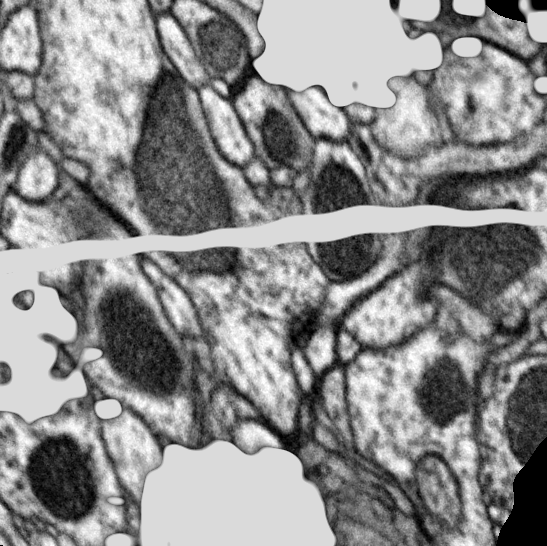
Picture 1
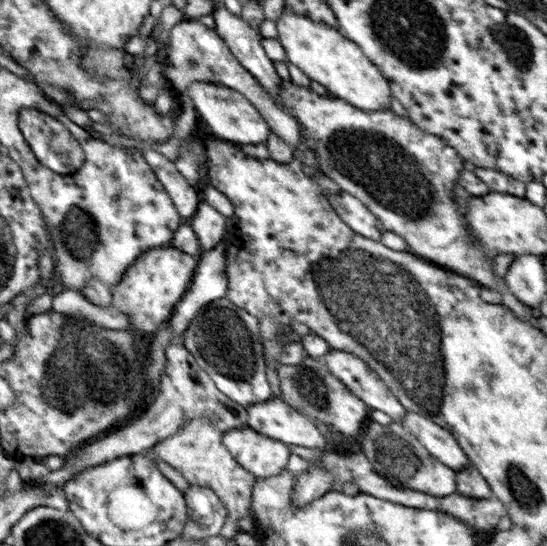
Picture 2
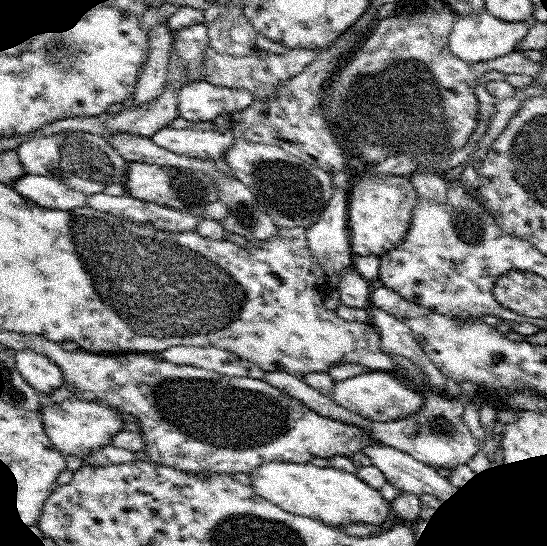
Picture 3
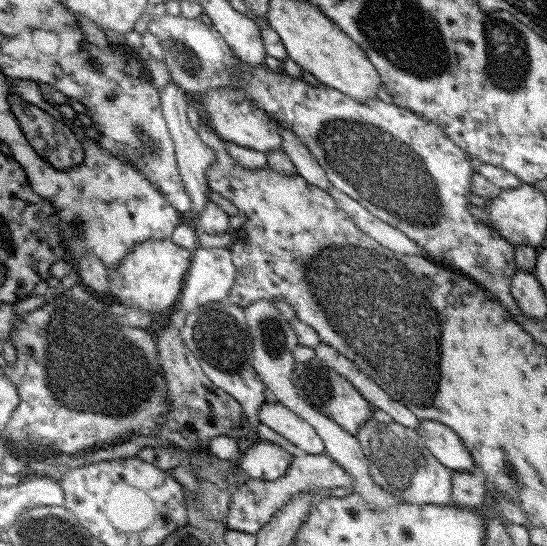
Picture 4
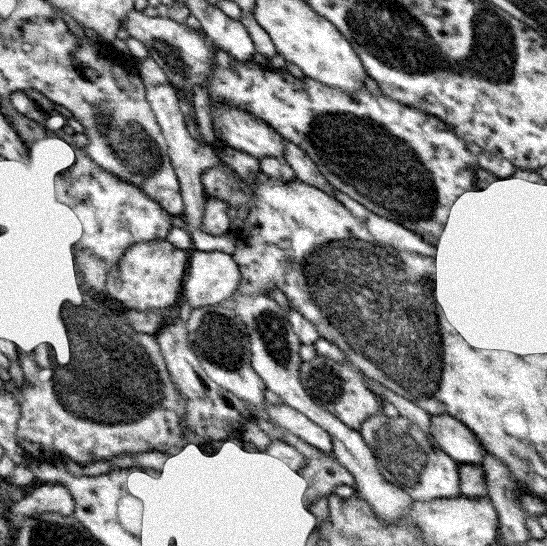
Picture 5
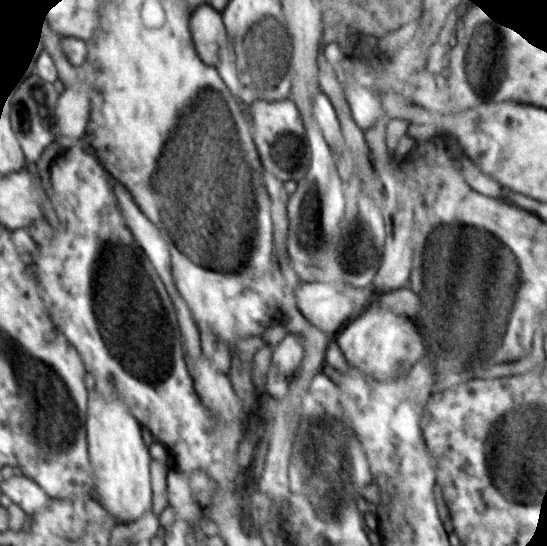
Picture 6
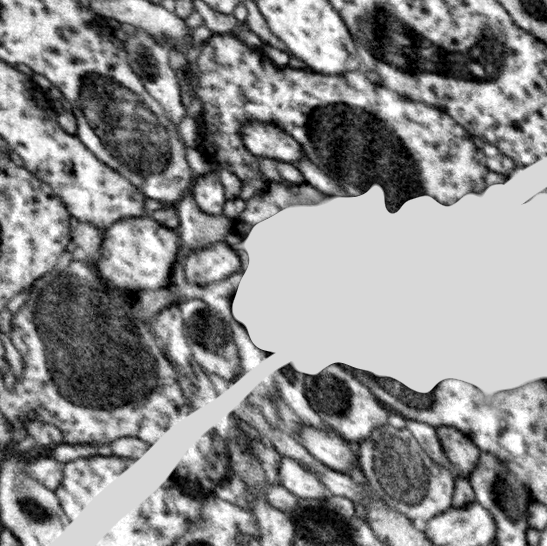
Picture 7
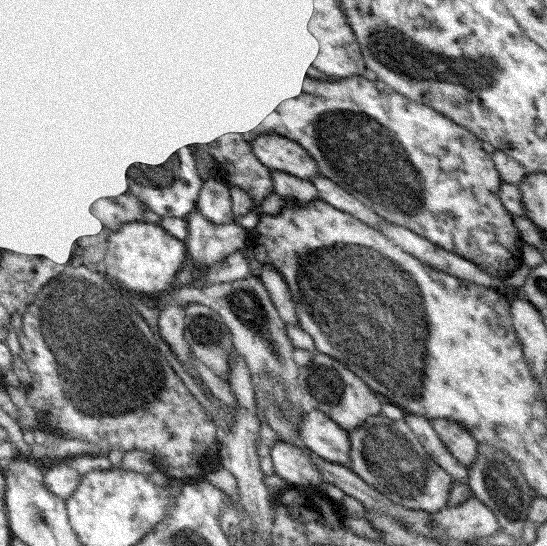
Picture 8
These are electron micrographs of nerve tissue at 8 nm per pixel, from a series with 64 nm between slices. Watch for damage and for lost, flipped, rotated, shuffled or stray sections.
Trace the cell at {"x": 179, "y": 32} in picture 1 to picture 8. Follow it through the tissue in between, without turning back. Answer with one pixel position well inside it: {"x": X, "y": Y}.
{"x": 464, "y": 447}

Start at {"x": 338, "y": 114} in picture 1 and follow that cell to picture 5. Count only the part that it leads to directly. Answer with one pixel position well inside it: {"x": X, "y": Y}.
{"x": 298, "y": 423}

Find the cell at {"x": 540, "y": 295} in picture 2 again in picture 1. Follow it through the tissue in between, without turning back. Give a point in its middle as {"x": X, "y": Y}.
{"x": 35, "y": 180}

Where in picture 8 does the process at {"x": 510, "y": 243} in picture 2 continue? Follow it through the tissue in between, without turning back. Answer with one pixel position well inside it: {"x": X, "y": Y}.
{"x": 546, "y": 198}

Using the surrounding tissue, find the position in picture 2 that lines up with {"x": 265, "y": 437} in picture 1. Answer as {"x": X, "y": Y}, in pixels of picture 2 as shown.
{"x": 232, "y": 132}

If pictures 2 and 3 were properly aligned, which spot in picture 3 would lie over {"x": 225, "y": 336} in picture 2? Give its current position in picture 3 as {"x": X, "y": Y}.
{"x": 290, "y": 195}

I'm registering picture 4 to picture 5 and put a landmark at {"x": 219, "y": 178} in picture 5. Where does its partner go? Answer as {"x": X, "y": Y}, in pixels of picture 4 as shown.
{"x": 223, "y": 176}

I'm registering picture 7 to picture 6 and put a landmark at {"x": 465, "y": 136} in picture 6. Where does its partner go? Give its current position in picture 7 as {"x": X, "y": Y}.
{"x": 189, "y": 502}

